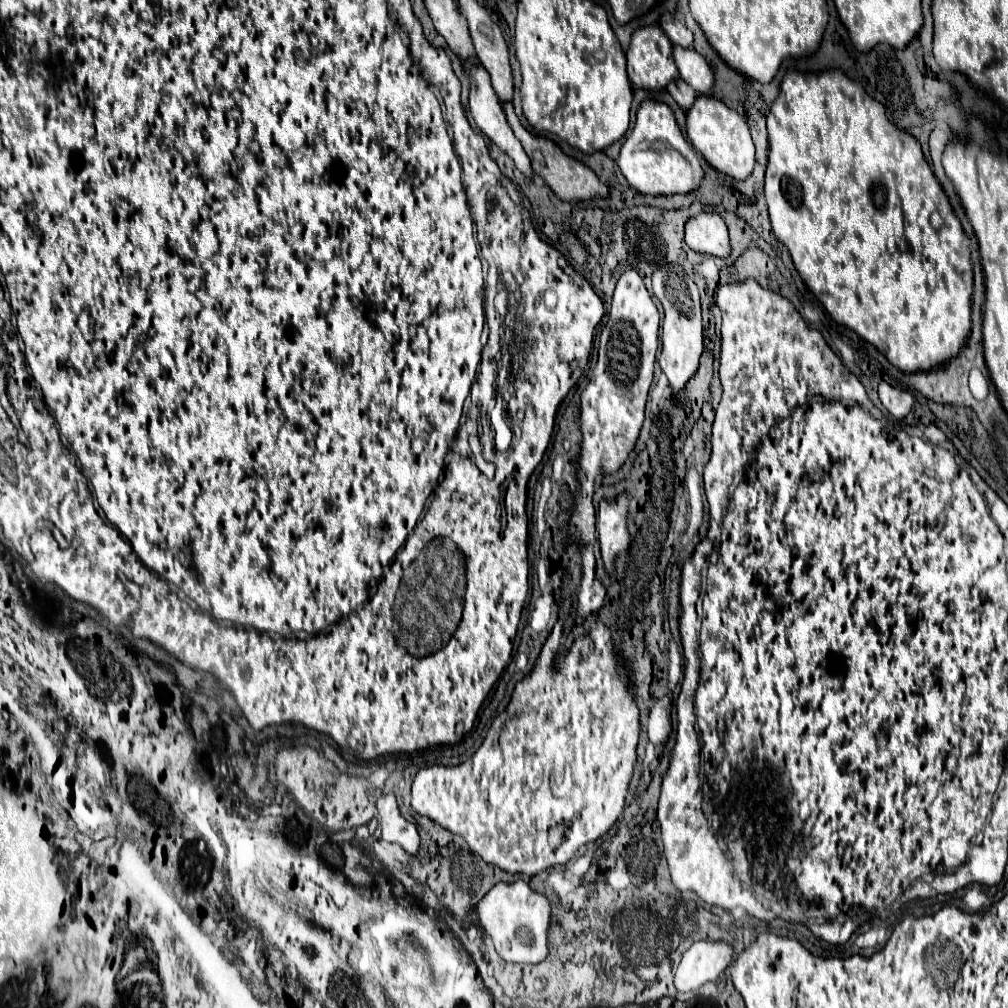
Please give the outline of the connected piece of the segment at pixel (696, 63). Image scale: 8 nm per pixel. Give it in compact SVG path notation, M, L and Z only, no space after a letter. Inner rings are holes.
M674 46L672 54L674 54L674 62L678 66L680 78L686 80L686 84L690 84L700 94L710 92L710 88L714 84L714 76L712 76L708 62L704 60L704 56L700 56L692 48L682 48L682 46Z

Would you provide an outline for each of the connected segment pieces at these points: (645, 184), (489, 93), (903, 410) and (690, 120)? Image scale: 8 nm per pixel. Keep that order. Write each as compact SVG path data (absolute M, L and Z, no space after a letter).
M644 100L640 104L634 130L624 142L616 162L632 188L636 188L640 194L652 196L688 194L698 188L704 176L692 146L686 142L676 124L674 112L664 102L656 100Z
M478 60L470 64L470 68L468 68L468 80L470 80L470 104L468 106L470 106L470 114L472 114L472 120L474 120L476 128L484 136L488 136L502 152L506 152L526 176L532 178L534 174L532 174L532 168L530 168L530 158L526 156L522 144L516 140L516 136L514 136L514 132L512 132L506 116L504 116L502 104L500 104L500 100L498 100L498 96L496 96L496 92L492 88L492 84L490 84L490 74L486 72L486 68L482 68L482 64L478 64Z
M882 382L878 386L878 396L880 396L880 402L882 406L896 418L896 420L902 420L910 414L912 406L914 406L914 396L906 390L900 390L900 388L894 388L886 382Z
M698 96L690 110L686 112L686 132L692 146L714 166L718 172L724 172L736 180L746 180L754 170L754 142L748 132L744 118L730 110L714 96Z

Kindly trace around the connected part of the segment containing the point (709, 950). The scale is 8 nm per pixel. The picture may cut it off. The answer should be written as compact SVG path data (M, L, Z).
M694 942L692 948L684 952L676 970L676 988L680 992L692 992L706 982L720 980L734 956L734 948L726 942Z

